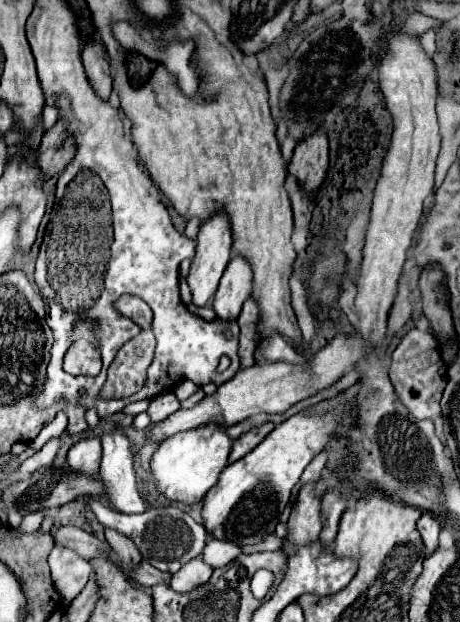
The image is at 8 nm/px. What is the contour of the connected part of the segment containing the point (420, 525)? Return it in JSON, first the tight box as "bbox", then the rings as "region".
{"bbox":[417,511,441,553],"region":[[[425,511],[421,515],[421,519],[417,521],[417,529],[419,529],[421,537],[423,537],[427,553],[433,553],[435,547],[437,547],[437,541],[439,541],[439,533],[441,533],[441,521],[433,513]]]}

